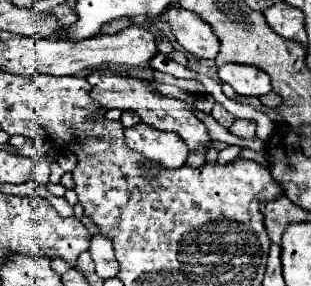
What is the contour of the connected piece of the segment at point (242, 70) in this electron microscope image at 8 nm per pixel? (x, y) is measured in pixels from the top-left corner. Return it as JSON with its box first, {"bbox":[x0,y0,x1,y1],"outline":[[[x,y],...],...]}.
{"bbox":[219,65,271,97],"outline":[[[223,65],[219,67],[219,79],[229,83],[239,95],[261,97],[271,91],[271,81],[267,73],[253,69],[251,65]]]}

